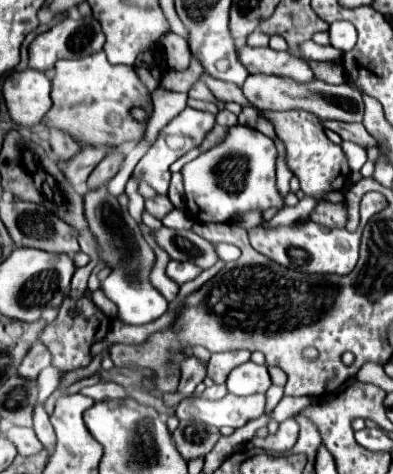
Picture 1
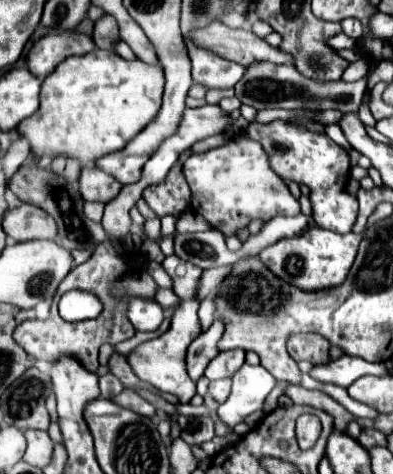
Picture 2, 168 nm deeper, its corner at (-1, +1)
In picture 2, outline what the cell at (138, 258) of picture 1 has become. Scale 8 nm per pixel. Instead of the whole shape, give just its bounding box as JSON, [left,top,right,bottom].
[127,299,163,331]

